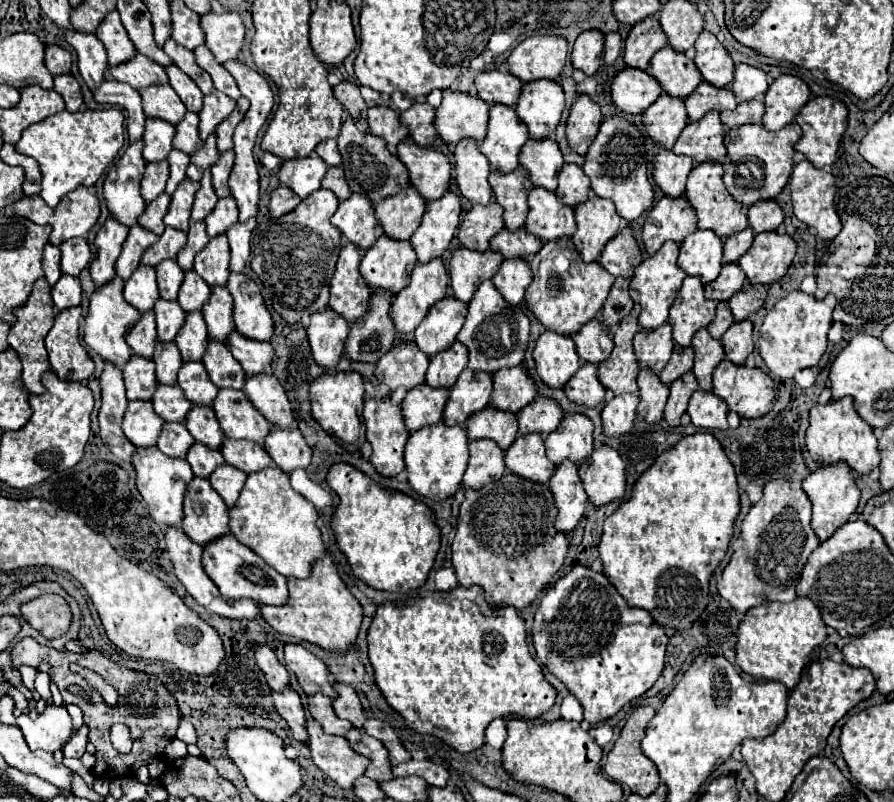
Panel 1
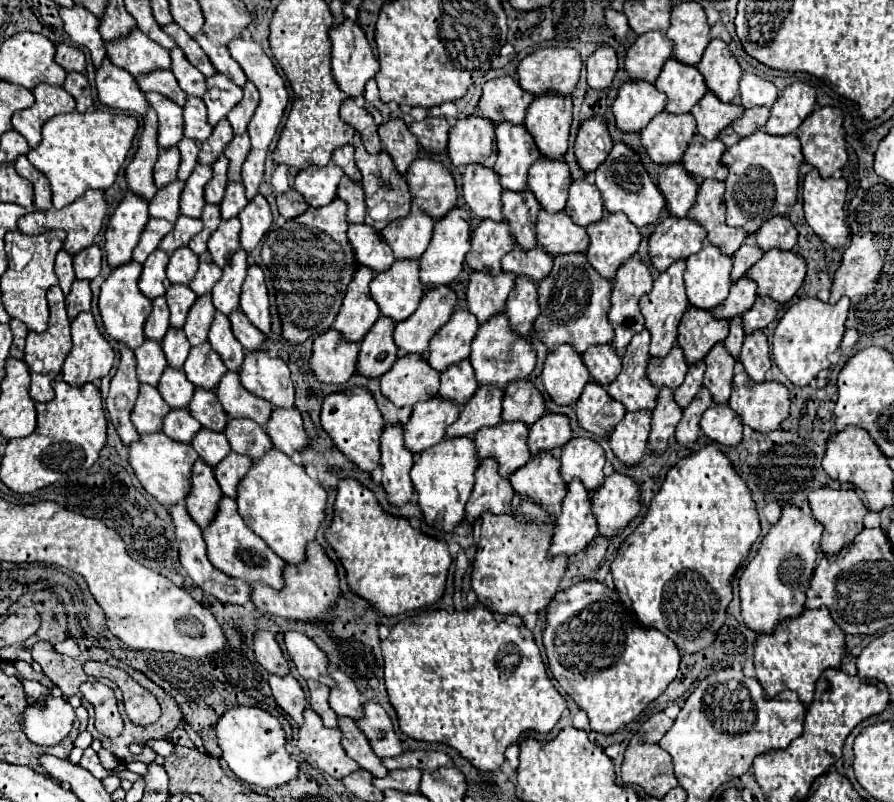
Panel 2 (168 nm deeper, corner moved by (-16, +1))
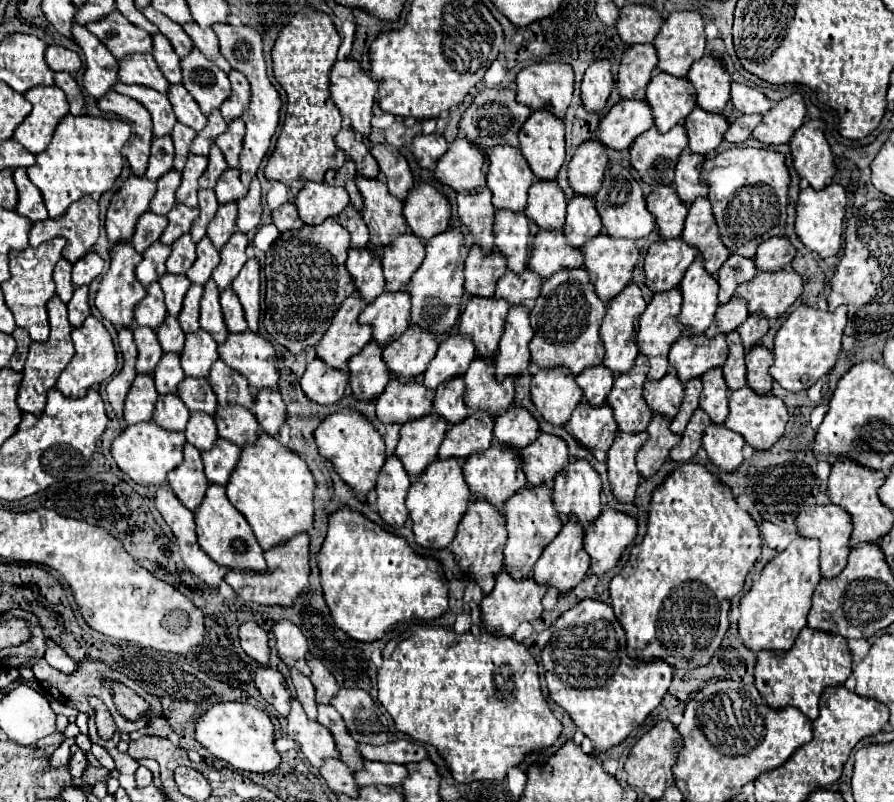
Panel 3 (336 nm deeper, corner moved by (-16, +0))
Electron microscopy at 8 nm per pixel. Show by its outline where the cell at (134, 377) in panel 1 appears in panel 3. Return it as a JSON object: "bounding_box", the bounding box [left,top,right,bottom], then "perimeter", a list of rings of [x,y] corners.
{"bounding_box":[134,327,162,373],"perimeter":[[[136,327],[134,329],[134,341],[138,347],[138,361],[136,371],[138,373],[152,373],[156,363],[162,357],[162,347],[156,339],[156,333],[150,327]]]}

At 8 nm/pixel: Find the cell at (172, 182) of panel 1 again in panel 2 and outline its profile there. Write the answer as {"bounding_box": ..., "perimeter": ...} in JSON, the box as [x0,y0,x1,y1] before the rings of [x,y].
{"bounding_box":[178,140,202,180],"perimeter":[[[180,140],[178,144],[178,150],[182,154],[182,164],[180,164],[180,170],[178,170],[178,178],[180,180],[188,180],[188,176],[192,174],[194,166],[198,164],[198,152],[200,152],[202,144],[198,140]]]}

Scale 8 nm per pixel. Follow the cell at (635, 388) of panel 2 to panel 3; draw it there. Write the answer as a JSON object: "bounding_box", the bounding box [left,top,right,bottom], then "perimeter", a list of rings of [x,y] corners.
{"bounding_box":[606,357,652,433],"perimeter":[[[638,357],[634,367],[624,377],[616,377],[614,387],[606,399],[606,403],[614,411],[618,431],[622,433],[646,431],[648,423],[652,421],[652,413],[644,409],[644,397],[642,397],[646,375],[648,375],[648,359]]]}

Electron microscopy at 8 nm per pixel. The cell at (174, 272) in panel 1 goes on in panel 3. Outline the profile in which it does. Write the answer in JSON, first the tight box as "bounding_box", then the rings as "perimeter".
{"bounding_box":[166,233,196,273],"perimeter":[[[184,233],[172,243],[172,255],[166,261],[168,273],[186,273],[196,259],[196,247],[190,233]]]}

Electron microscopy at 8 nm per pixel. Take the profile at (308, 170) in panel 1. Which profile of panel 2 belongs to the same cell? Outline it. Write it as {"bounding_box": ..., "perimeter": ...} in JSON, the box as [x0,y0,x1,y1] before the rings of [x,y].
{"bounding_box":[294,162,344,206],"perimeter":[[[334,162],[326,166],[304,168],[294,178],[294,188],[304,196],[310,206],[326,206],[336,198],[336,188],[340,178],[344,176],[342,168]]]}

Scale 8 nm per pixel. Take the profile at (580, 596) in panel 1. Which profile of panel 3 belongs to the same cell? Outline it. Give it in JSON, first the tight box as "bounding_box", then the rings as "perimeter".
{"bounding_box":[542,599,674,753],"perimeter":[[[584,599],[574,609],[558,617],[558,621],[554,623],[552,637],[542,649],[542,665],[548,697],[570,715],[574,725],[592,741],[594,749],[602,753],[622,743],[630,735],[630,731],[642,725],[644,719],[662,703],[674,671],[670,665],[664,665],[664,661],[640,663],[628,659],[622,625],[616,621],[612,607],[596,599]]]}

